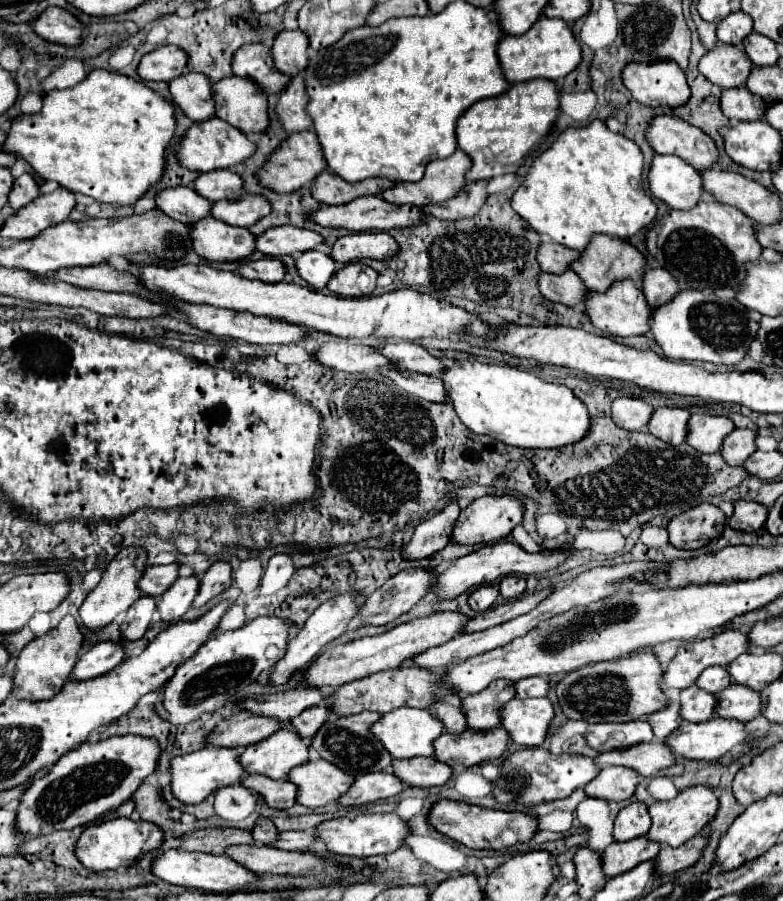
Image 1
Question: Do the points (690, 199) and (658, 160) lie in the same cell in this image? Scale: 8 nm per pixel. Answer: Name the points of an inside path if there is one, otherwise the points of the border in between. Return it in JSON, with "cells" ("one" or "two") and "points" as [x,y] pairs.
{"cells":"one","points":[[669,175]]}

